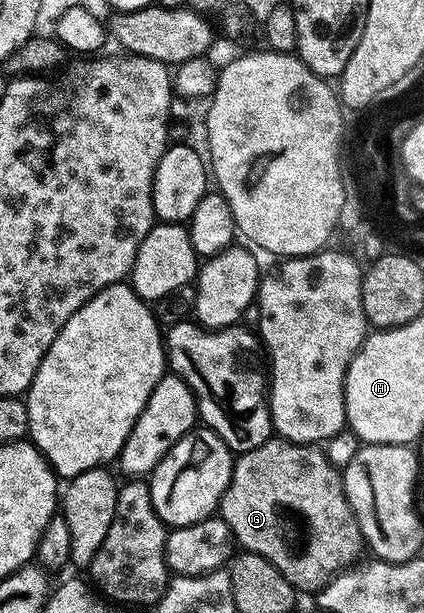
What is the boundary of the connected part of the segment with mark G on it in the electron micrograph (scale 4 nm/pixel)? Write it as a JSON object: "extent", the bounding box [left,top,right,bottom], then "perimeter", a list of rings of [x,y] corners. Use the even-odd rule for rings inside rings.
{"extent":[220,438,364,594],"perimeter":[[[271,438],[265,440],[260,446],[256,446],[256,450],[241,453],[234,461],[234,469],[232,470],[232,478],[228,482],[228,490],[224,490],[222,495],[220,518],[228,526],[233,543],[239,549],[255,552],[264,558],[268,558],[268,562],[272,562],[272,566],[276,566],[276,570],[280,570],[280,574],[284,574],[284,578],[288,578],[288,582],[295,590],[302,591],[303,588],[304,591],[310,592],[310,594],[317,593],[318,589],[325,586],[333,576],[337,576],[339,572],[351,567],[359,559],[357,556],[364,552],[362,531],[352,514],[352,506],[348,506],[348,498],[344,494],[344,486],[342,485],[341,471],[334,468],[332,462],[328,462],[326,453],[321,447],[312,444],[294,444],[291,440]]]}

